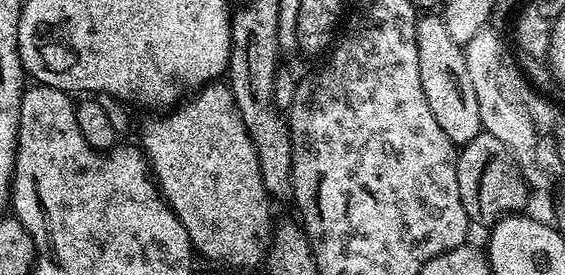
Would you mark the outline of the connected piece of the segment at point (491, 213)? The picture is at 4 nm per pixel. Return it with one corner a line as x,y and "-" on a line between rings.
483,132
474,136
474,140
459,147
456,171
458,196
462,196
462,208
466,208
473,223
481,222
484,228
488,228
505,214
525,209
530,189
524,181
521,163
508,151
506,144
502,144
502,140
494,140
494,136

